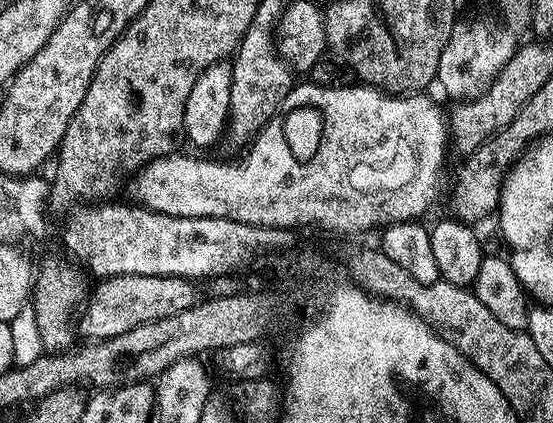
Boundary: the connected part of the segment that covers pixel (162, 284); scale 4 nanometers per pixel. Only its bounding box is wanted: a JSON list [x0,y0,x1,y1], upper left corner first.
[78,275,198,341]

